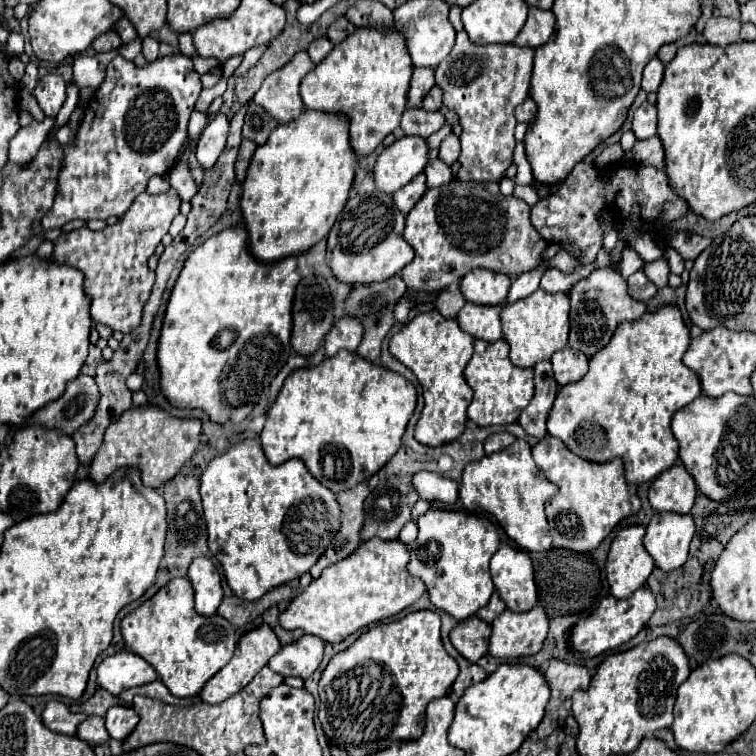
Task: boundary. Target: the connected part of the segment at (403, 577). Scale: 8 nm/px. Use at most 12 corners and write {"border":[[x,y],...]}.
{"border":[[399,540],[361,542],[279,614],[337,644],[417,602]]}

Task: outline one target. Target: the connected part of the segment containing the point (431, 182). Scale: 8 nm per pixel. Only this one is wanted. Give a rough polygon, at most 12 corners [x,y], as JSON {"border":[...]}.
{"border":[[429,160],[425,166],[427,186],[439,188],[455,176],[443,162]]}

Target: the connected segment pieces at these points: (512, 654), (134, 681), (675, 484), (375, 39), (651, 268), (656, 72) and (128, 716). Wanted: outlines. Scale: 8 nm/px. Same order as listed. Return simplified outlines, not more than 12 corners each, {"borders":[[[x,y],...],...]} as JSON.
{"borders":[[[543,606],[505,610],[491,622],[489,654],[519,658],[541,650]],[[129,650],[99,664],[99,686],[117,696],[157,680],[153,666]],[[685,466],[649,488],[659,512],[691,512],[697,486]],[[357,28],[301,82],[371,154],[407,108],[399,30]],[[663,258],[645,262],[643,272],[657,288],[667,286],[669,266]],[[653,58],[643,70],[641,88],[657,92],[663,80],[663,64]],[[131,706],[107,710],[109,736],[123,740],[133,732],[139,716]]]}

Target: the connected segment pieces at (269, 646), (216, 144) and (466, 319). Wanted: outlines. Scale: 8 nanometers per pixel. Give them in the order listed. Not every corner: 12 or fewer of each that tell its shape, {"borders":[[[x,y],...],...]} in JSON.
{"borders":[[[269,624],[243,634],[231,662],[203,690],[219,704],[279,650]],[[219,112],[197,142],[197,160],[211,168],[223,154],[229,118]],[[467,302],[457,322],[479,340],[501,340],[501,306]]]}

